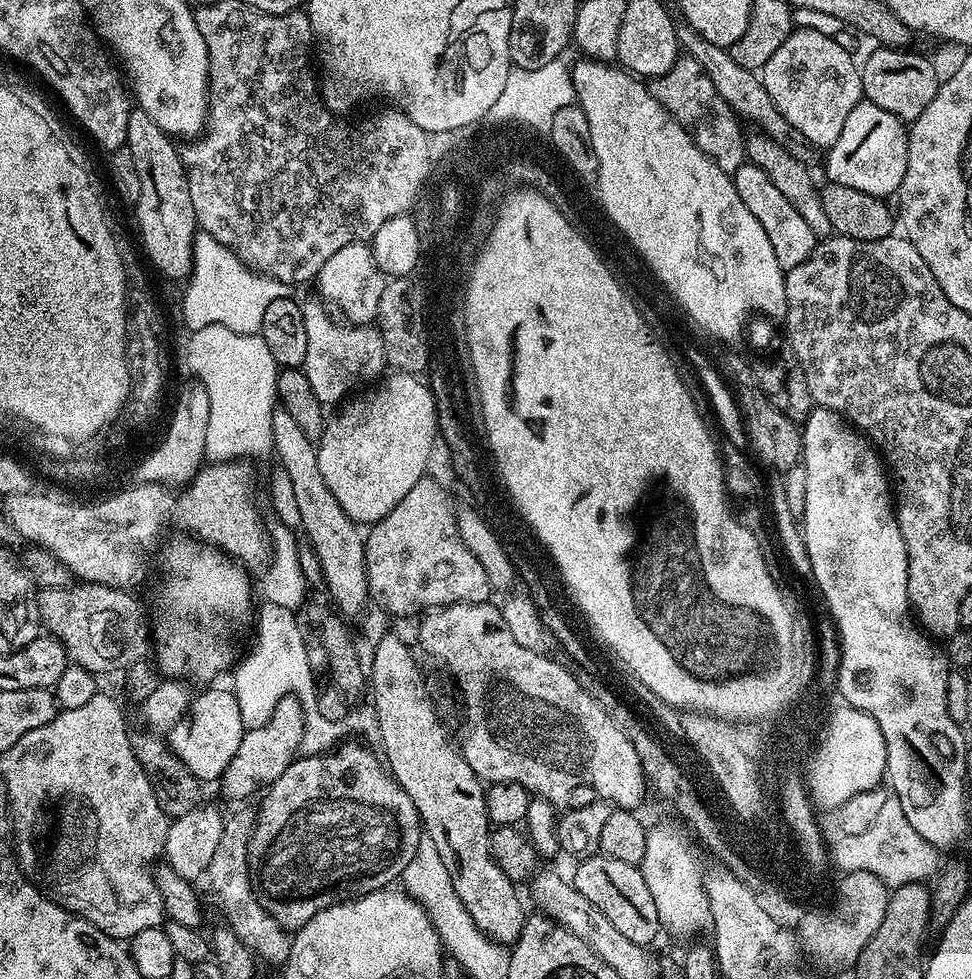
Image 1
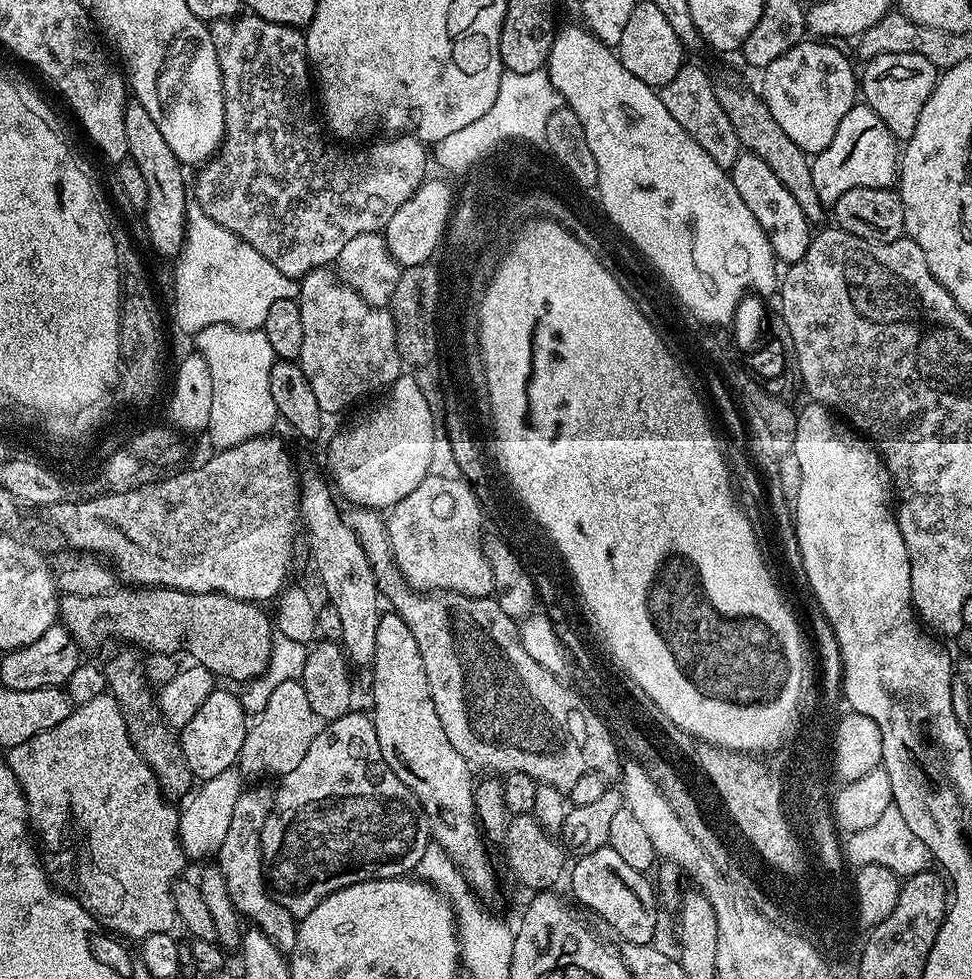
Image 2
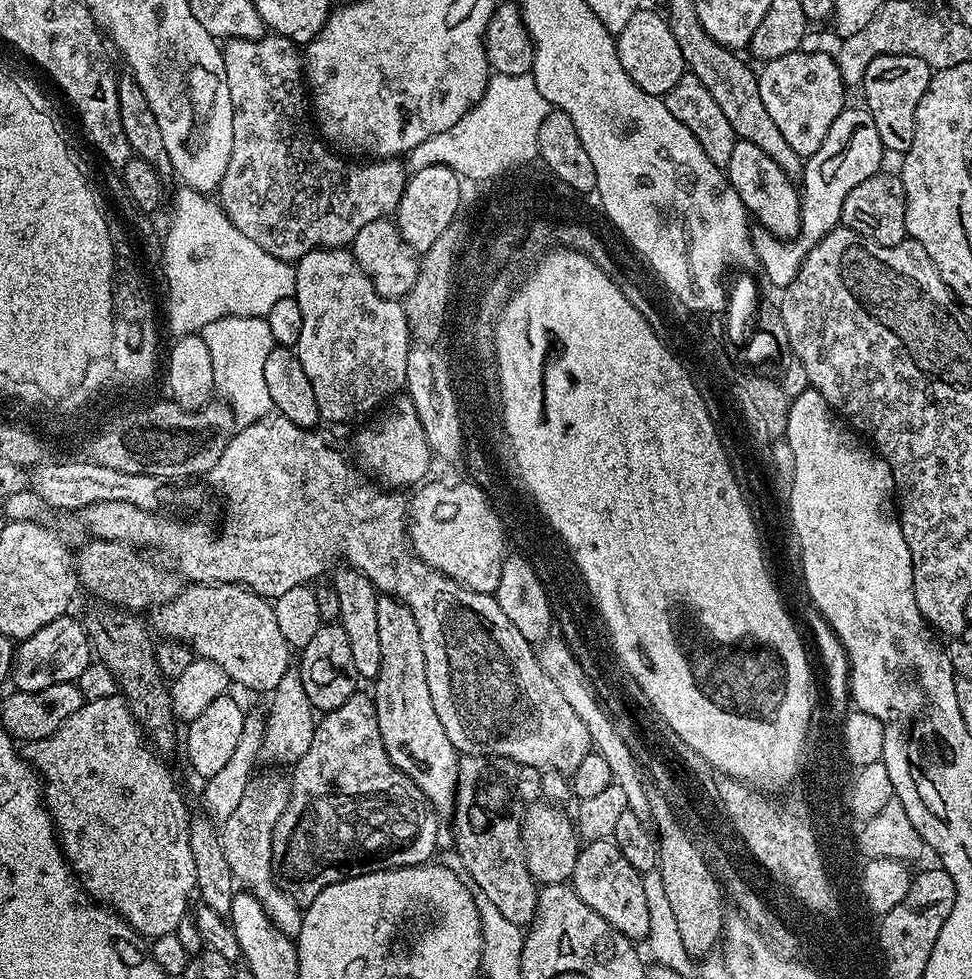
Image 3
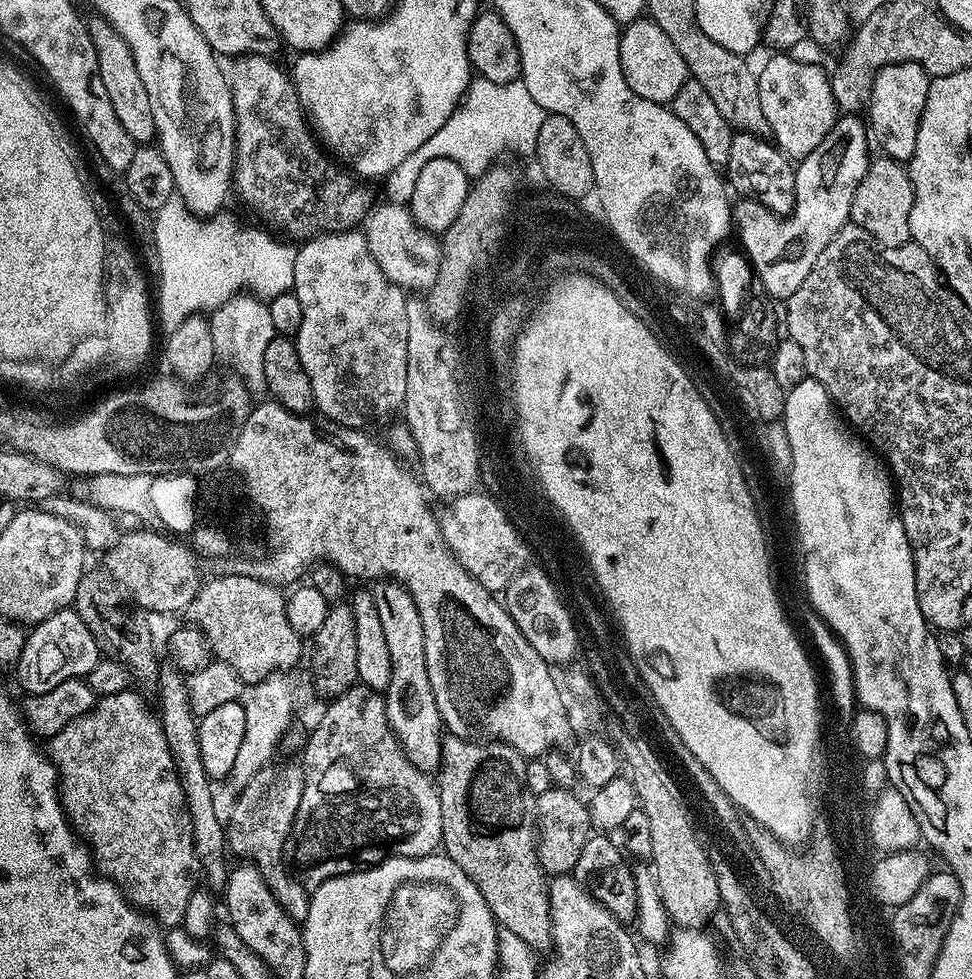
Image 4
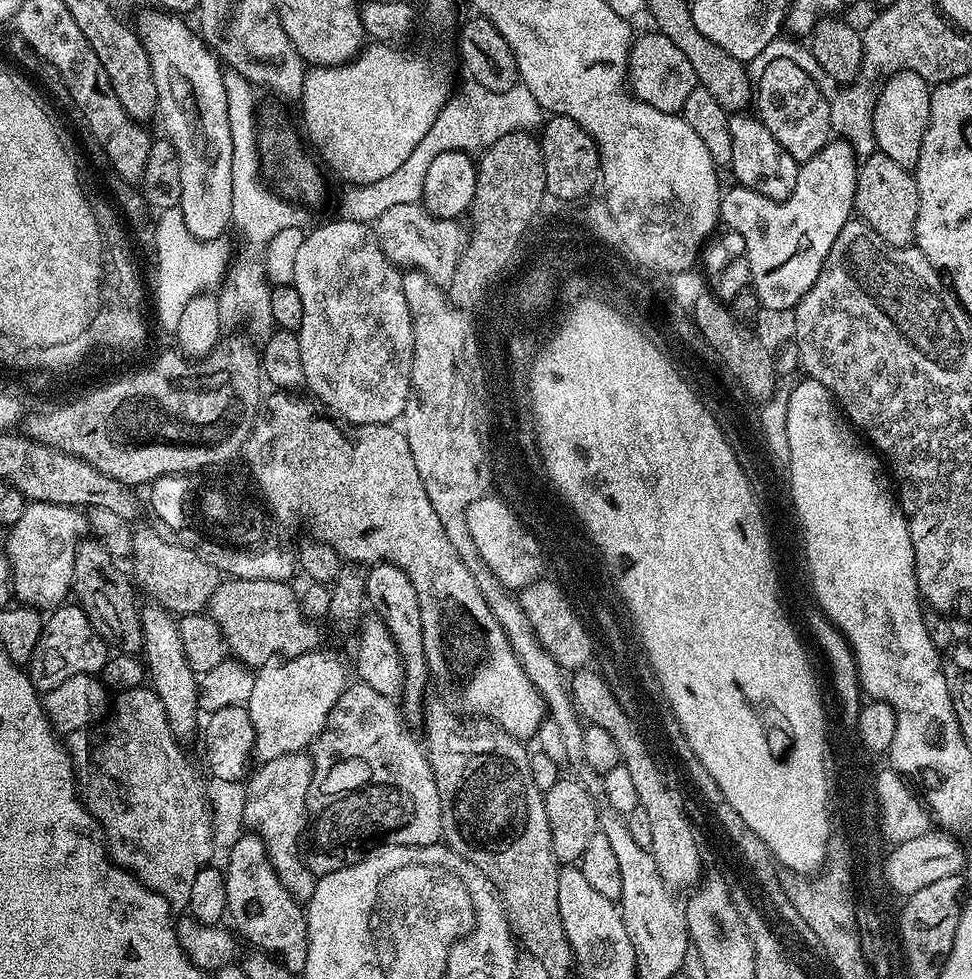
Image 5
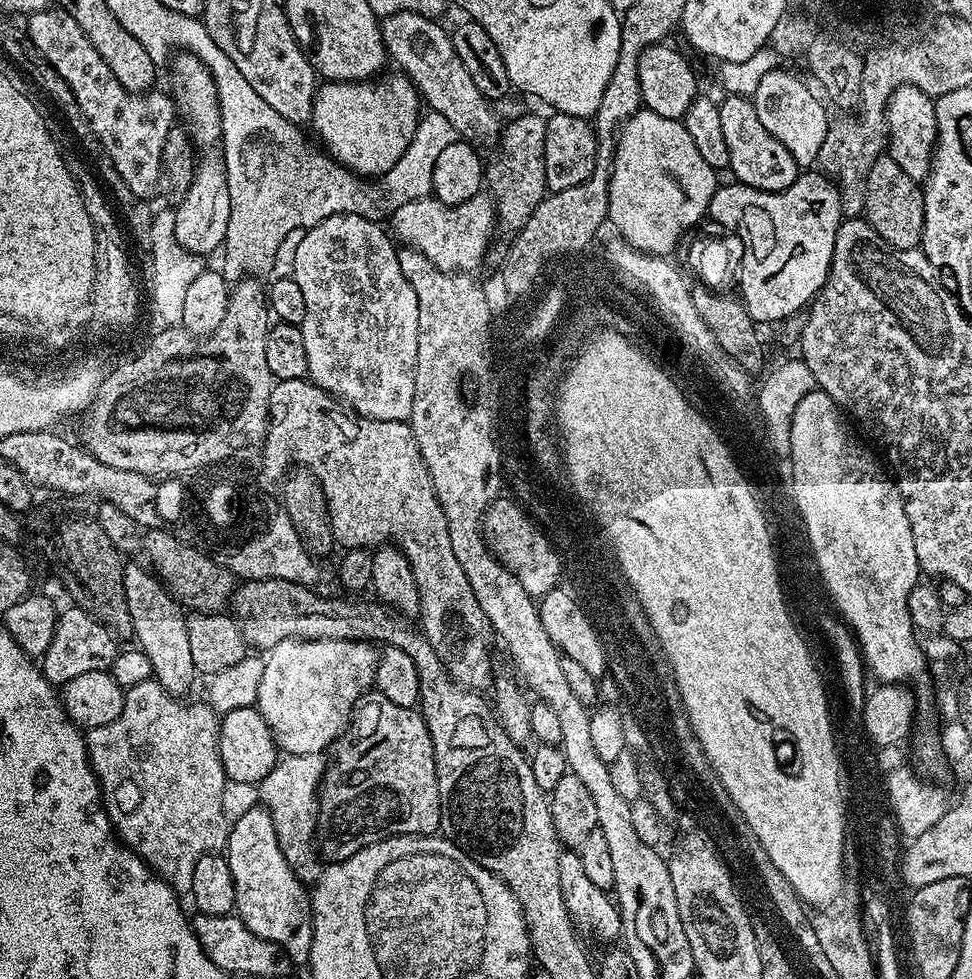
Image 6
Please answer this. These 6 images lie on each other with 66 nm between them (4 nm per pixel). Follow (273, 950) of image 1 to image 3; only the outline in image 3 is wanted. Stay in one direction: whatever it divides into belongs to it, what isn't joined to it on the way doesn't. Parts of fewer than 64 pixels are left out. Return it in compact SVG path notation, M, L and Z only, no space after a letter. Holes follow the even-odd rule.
M283 771L264 772L253 775L246 790L242 790L242 799L230 818L222 821L219 829L222 850L226 850L226 862L230 862L230 870L235 874L237 881L252 893L266 910L266 914L282 930L282 934L295 938L302 930L304 908L293 898L284 885L280 883L272 866L272 835L278 818L282 818L282 810L290 802L292 785L289 777Z

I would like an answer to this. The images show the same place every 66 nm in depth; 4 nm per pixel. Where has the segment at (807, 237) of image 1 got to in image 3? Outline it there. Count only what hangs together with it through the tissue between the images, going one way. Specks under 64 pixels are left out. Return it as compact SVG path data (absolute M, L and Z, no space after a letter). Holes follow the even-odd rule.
M737 139L734 150L730 153L726 175L738 198L742 198L749 217L759 227L774 234L778 240L792 240L800 233L801 193L793 180L784 173L782 166L770 158L770 154L766 154L759 146L754 146L754 142Z

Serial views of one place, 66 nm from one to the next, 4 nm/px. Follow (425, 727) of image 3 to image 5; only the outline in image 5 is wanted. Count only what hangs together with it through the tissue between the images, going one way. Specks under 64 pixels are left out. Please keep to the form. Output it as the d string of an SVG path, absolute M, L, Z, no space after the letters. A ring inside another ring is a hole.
M381 562L369 567L365 594L371 611L382 618L382 622L390 630L390 638L394 638L394 646L398 646L398 654L402 654L402 711L409 721L419 721L423 717L426 703L424 691L430 688L430 673L422 642L422 610L418 610L418 590L414 590L414 582L406 578L406 570Z

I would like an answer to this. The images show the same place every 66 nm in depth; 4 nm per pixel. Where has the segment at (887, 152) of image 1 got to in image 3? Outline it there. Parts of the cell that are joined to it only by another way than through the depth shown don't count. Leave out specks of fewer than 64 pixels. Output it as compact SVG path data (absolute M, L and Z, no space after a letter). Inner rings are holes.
M846 106L834 118L834 126L830 126L830 134L818 146L813 156L807 157L802 177L802 199L800 202L800 233L792 240L778 240L765 228L752 228L752 245L756 251L759 267L764 267L764 276L776 287L782 290L798 274L806 254L811 248L840 224L842 202L846 202L846 194L858 186L858 182L866 182L866 178L881 171L880 164L886 157L882 146L882 138L878 138L878 126L874 126L874 118L867 107L852 108Z

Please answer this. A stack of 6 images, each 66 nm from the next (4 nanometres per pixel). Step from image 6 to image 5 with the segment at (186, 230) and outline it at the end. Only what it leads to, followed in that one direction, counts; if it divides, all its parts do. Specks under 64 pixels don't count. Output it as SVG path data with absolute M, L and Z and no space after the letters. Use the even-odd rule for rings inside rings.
M160 15L164 16L144 16L135 21L134 27L137 33L142 34L146 54L152 57L154 86L160 95L158 120L168 127L167 139L176 146L184 174L182 207L186 229L195 239L212 240L223 237L224 224L226 228L232 222L232 139L228 107L224 105L225 69L218 63L216 53L204 43L199 31L194 30L193 25L191 28L184 24L183 15Z

